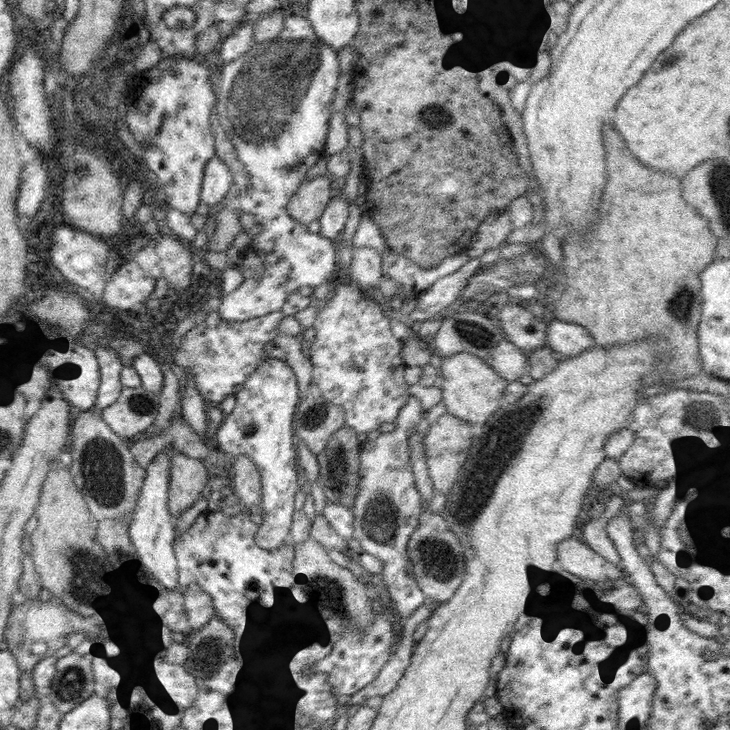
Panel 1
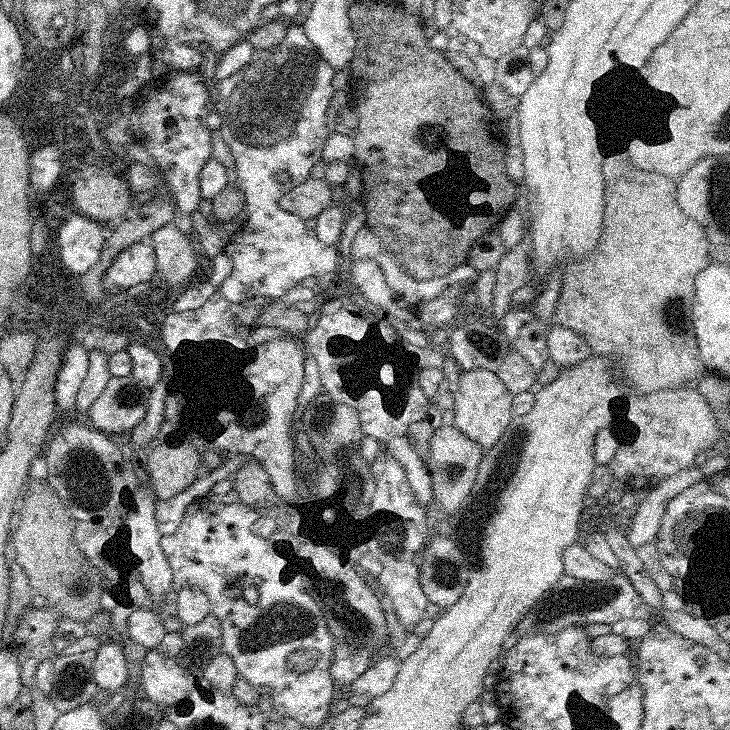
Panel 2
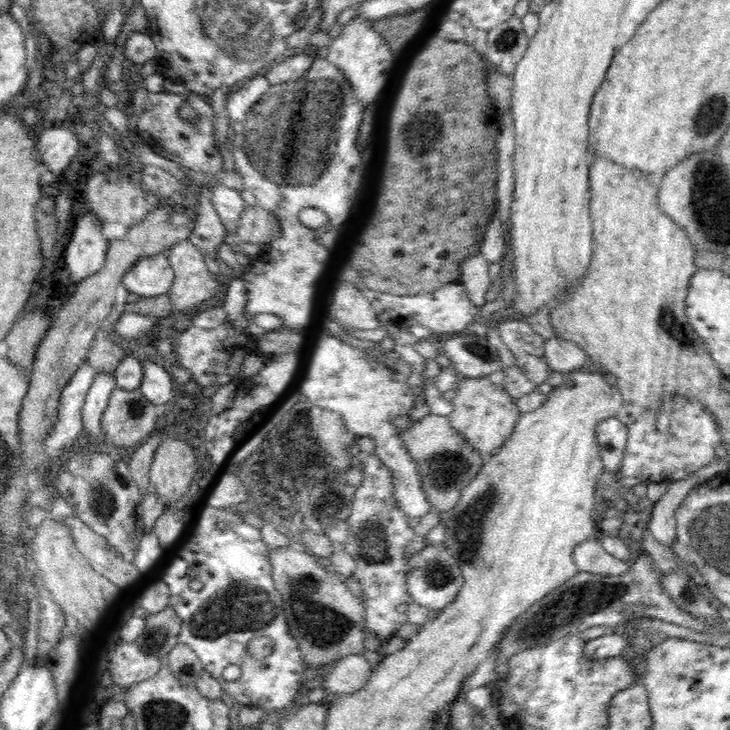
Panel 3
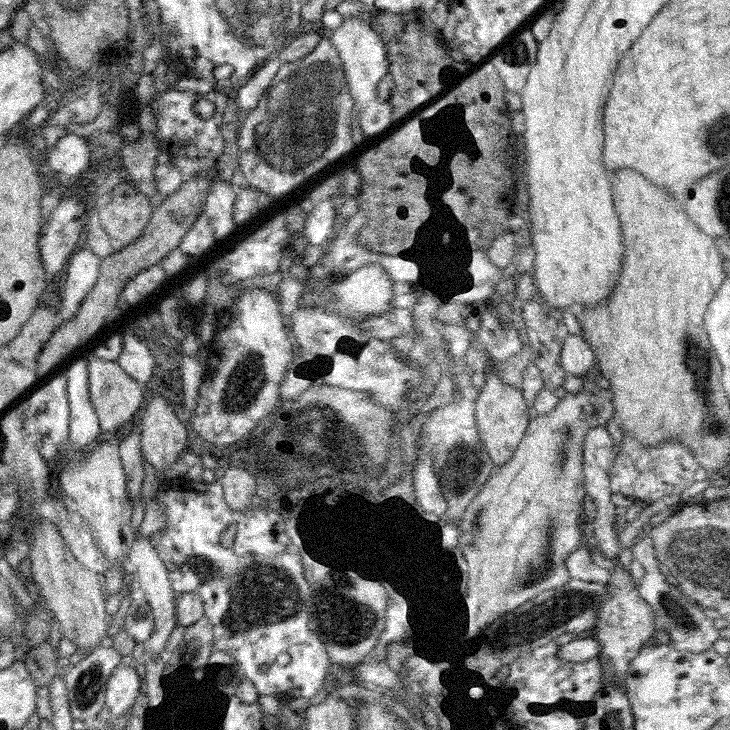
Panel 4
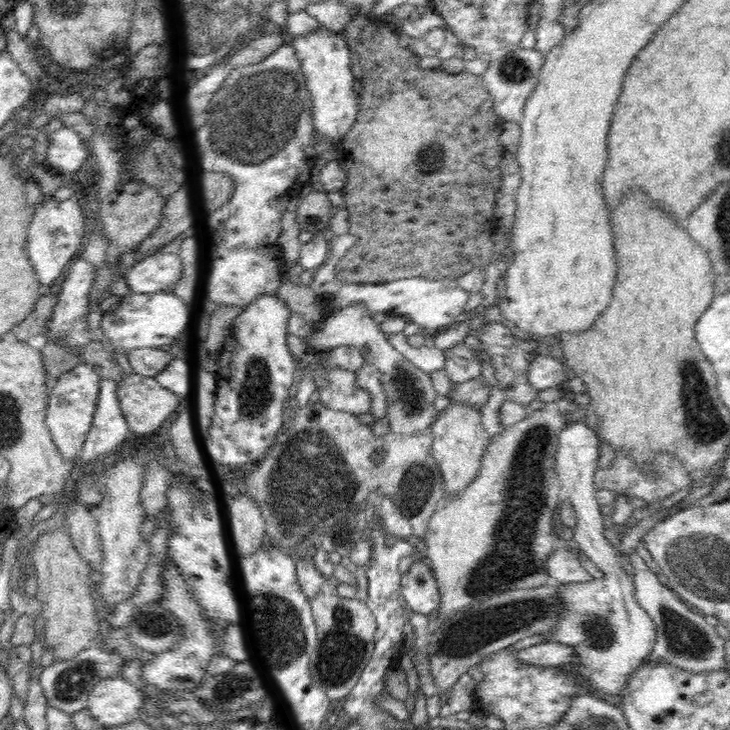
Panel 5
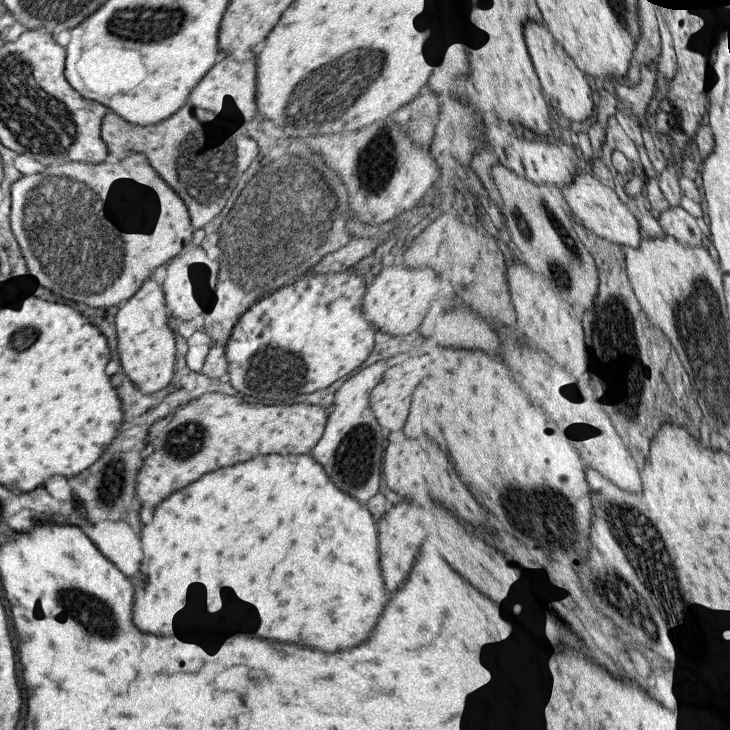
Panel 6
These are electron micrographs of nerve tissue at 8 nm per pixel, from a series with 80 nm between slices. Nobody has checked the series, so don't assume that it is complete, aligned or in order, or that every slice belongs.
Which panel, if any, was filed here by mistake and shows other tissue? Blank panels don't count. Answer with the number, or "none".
6

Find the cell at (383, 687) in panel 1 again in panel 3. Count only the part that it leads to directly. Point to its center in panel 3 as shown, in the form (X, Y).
(347, 677)

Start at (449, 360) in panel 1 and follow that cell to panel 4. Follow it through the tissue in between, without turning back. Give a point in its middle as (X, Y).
(502, 416)

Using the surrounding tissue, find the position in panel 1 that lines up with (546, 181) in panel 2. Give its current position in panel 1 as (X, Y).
(548, 179)

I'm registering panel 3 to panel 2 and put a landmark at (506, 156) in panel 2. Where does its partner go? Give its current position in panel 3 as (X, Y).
(498, 141)

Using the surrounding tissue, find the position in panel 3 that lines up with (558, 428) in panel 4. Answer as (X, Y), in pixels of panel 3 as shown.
(557, 423)

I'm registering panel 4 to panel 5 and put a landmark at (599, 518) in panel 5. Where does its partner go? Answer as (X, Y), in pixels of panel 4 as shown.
(613, 517)

